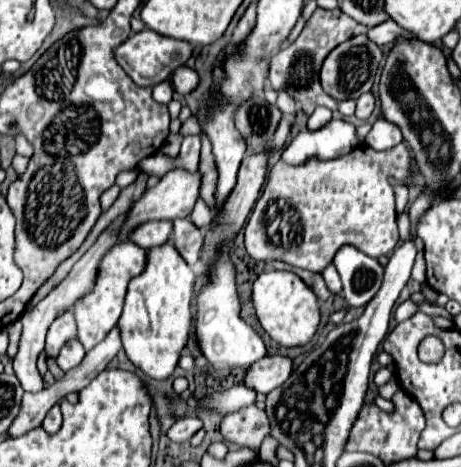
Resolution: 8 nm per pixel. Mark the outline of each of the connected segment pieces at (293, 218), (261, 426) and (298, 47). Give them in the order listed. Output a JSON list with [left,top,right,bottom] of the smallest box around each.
[[245,144,411,272],[221,406,271,450],[269,8,367,114]]

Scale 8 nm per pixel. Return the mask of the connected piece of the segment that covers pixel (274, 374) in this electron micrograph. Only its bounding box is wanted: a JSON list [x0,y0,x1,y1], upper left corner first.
[245,356,293,392]

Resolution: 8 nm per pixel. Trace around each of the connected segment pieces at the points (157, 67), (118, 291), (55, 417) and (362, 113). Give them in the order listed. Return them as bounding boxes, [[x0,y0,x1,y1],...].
[[117,28,193,86],[75,240,147,350],[43,406,61,434],[355,94,375,120]]

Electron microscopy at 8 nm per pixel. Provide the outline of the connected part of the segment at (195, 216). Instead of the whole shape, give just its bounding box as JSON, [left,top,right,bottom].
[191,200,211,228]

